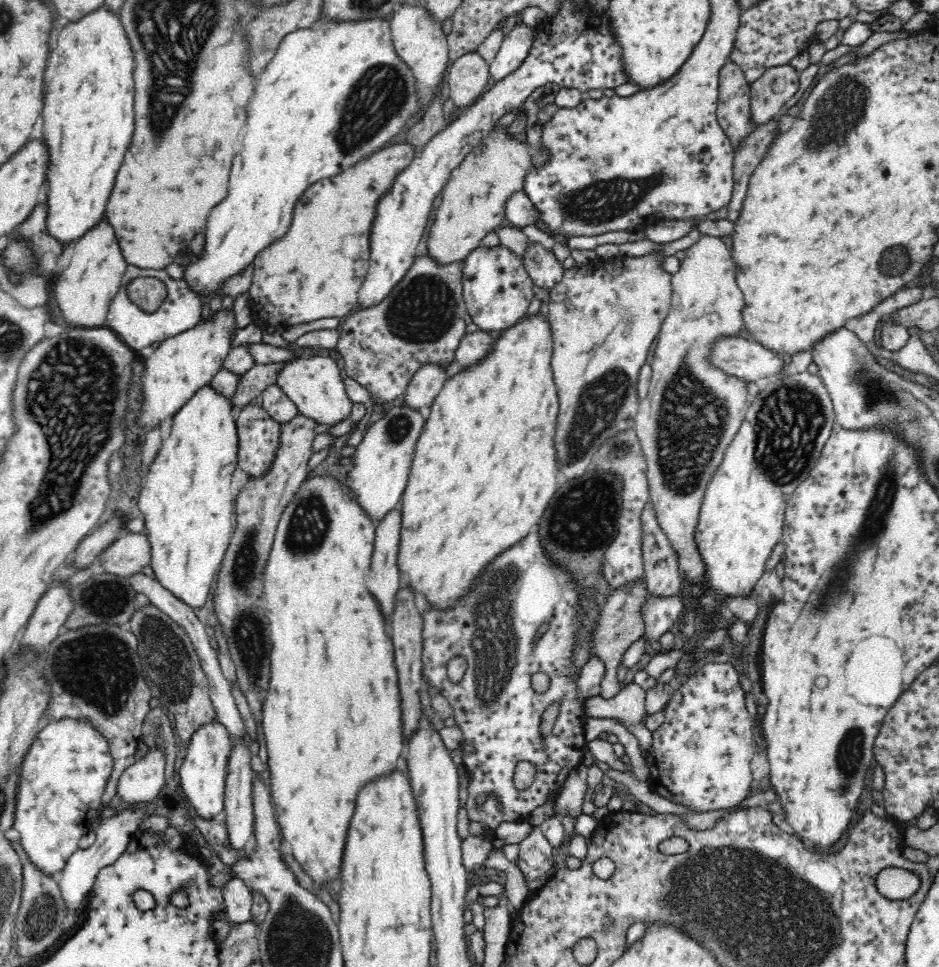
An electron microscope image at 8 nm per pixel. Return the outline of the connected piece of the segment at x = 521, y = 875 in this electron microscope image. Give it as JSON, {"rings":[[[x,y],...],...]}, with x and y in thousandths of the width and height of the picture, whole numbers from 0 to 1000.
{"rings":[[[523,880],[515,891],[515,898],[525,898],[532,900],[537,904],[538,922],[541,931],[545,934],[546,939],[554,940],[567,925],[564,917],[562,917],[562,909],[560,903],[554,899],[552,892],[547,890],[542,891],[535,887],[528,887]]]}

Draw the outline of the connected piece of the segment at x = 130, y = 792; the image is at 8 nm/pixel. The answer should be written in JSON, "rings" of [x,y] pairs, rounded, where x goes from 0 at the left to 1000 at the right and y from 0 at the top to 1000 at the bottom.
{"rings":[[[166,769],[132,798],[127,806],[126,823],[137,832],[160,834],[176,811],[175,798],[177,778]]]}

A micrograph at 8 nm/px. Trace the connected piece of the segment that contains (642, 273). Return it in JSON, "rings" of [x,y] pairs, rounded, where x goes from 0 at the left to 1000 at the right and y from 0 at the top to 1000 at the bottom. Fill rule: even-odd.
{"rings":[[[696,259],[688,265],[665,267],[650,281],[645,277],[647,271],[635,269],[633,275],[624,273],[603,278],[596,292],[586,300],[584,332],[590,351],[587,381],[596,413],[592,466],[599,494],[609,496],[619,492],[630,481],[641,460],[676,440],[683,415],[679,407],[682,383],[688,377],[690,364],[716,319],[716,283],[707,278],[708,269],[703,259]]]}

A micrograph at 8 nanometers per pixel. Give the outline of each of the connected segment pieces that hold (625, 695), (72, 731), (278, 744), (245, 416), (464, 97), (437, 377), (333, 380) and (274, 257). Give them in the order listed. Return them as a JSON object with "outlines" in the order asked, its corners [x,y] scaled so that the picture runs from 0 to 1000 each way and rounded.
{"outlines":[[[[669,706],[663,708],[660,718],[656,718],[654,722],[650,724],[643,724],[640,719],[624,723],[623,739],[633,744],[653,744],[654,746],[665,749],[665,753],[675,759],[677,765],[679,765],[679,771],[684,779],[684,784],[690,784],[695,775],[695,760],[694,756],[690,755],[687,751],[689,745],[688,728],[687,728],[687,714],[677,706]]],[[[93,743],[56,745],[39,760],[23,792],[24,802],[17,825],[19,829],[17,829],[15,857],[20,860],[22,875],[40,899],[53,905],[66,902],[75,884],[84,878],[85,867],[94,862],[109,844],[111,835],[109,823],[122,796],[118,768]]],[[[325,494],[315,506],[315,511],[300,527],[294,556],[290,563],[288,579],[281,592],[280,610],[281,620],[284,623],[284,648],[289,650],[290,676],[288,678],[289,698],[284,713],[283,724],[280,729],[278,754],[284,768],[285,798],[284,810],[289,816],[290,829],[301,869],[311,876],[311,884],[318,891],[334,912],[341,915],[354,910],[360,910],[363,891],[366,884],[368,863],[374,844],[375,829],[379,825],[380,817],[392,811],[394,807],[409,802],[422,794],[422,786],[431,780],[433,765],[429,757],[429,728],[426,720],[424,693],[420,683],[420,665],[415,658],[414,641],[407,635],[405,622],[400,620],[390,605],[390,598],[394,594],[394,577],[398,571],[399,550],[404,539],[396,537],[390,526],[381,518],[379,508],[371,502],[371,497],[362,494]]],[[[276,413],[252,425],[253,483],[274,493],[289,481],[300,438],[285,428]]],[[[509,53],[489,58],[475,72],[478,100],[485,110],[499,111],[515,96],[520,87],[521,65]]],[[[464,374],[447,378],[435,396],[430,407],[431,418],[441,423],[455,424],[476,392],[474,380]]],[[[332,366],[332,370],[302,374],[295,383],[293,394],[299,405],[316,420],[317,426],[339,433],[341,438],[355,441],[373,432],[376,417],[368,407],[361,381],[354,370]]],[[[424,148],[409,152],[387,166],[372,172],[357,183],[345,184],[331,190],[315,208],[308,238],[285,256],[275,261],[269,270],[269,287],[265,300],[272,337],[282,339],[299,335],[312,337],[342,329],[362,329],[375,324],[382,315],[382,301],[390,287],[394,265],[399,211],[414,196],[419,184],[441,165],[443,151]]]]}

